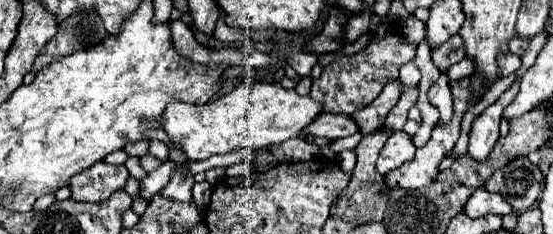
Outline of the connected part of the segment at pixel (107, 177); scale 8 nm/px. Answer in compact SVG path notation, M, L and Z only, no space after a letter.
M95 162L95 166L79 172L71 178L73 200L97 202L97 196L111 196L117 190L125 188L129 172L125 166L111 166L107 162Z

